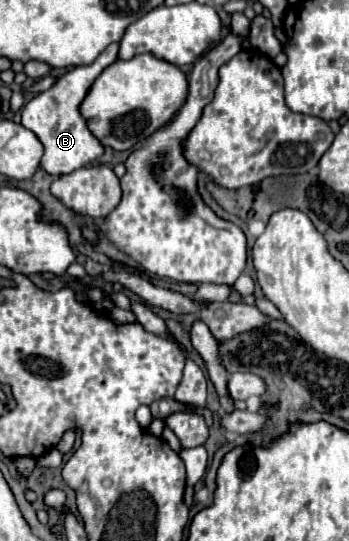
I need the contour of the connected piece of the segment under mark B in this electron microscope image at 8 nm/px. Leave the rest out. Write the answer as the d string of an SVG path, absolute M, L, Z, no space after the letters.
M110 43L98 55L98 59L94 63L84 65L84 67L74 67L72 71L64 73L48 91L38 93L32 101L28 101L22 107L22 125L26 129L30 129L44 145L44 157L40 161L40 167L48 175L52 175L52 177L68 175L68 173L92 163L94 159L98 159L104 153L104 147L100 147L100 143L96 143L96 139L92 139L92 133L88 131L78 107L80 107L84 95L88 93L88 87L94 83L94 79L110 63L116 61L116 51L118 51L118 43Z

